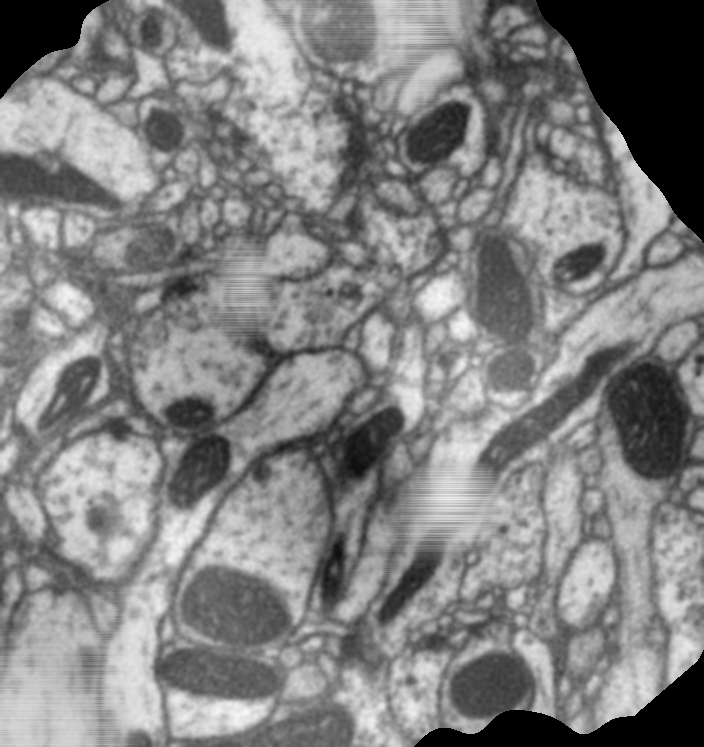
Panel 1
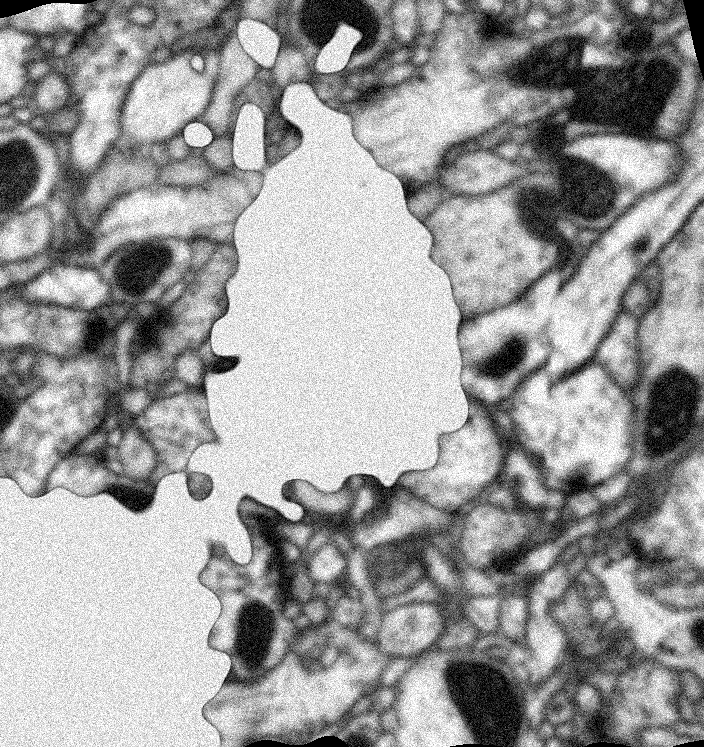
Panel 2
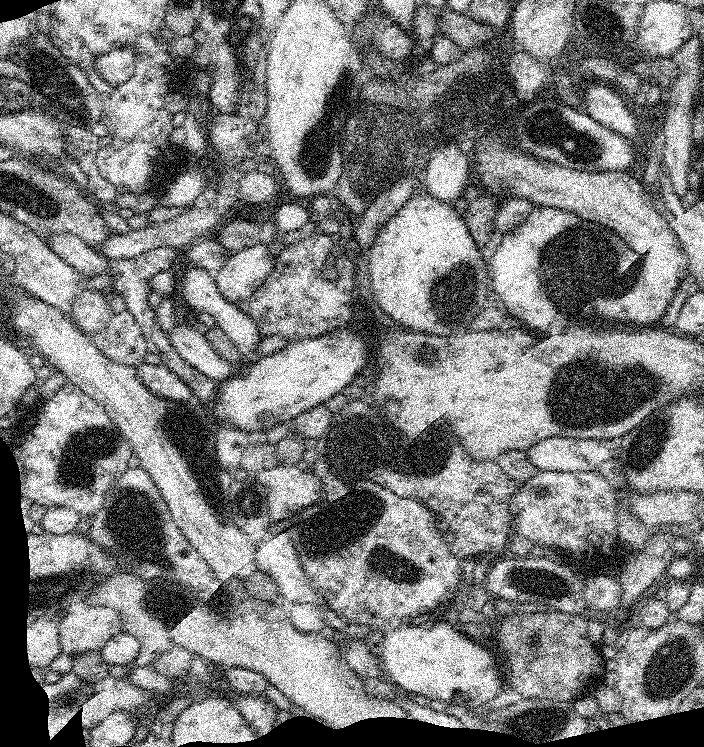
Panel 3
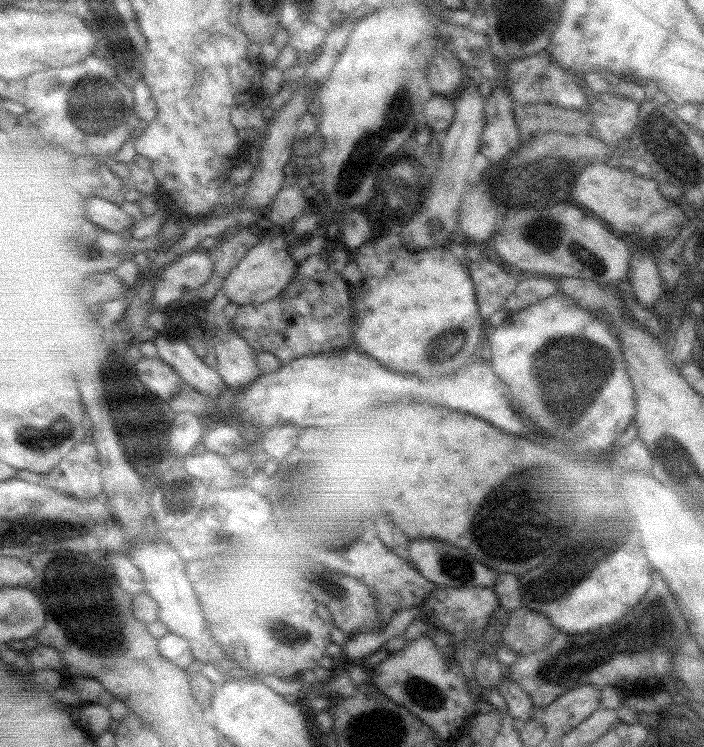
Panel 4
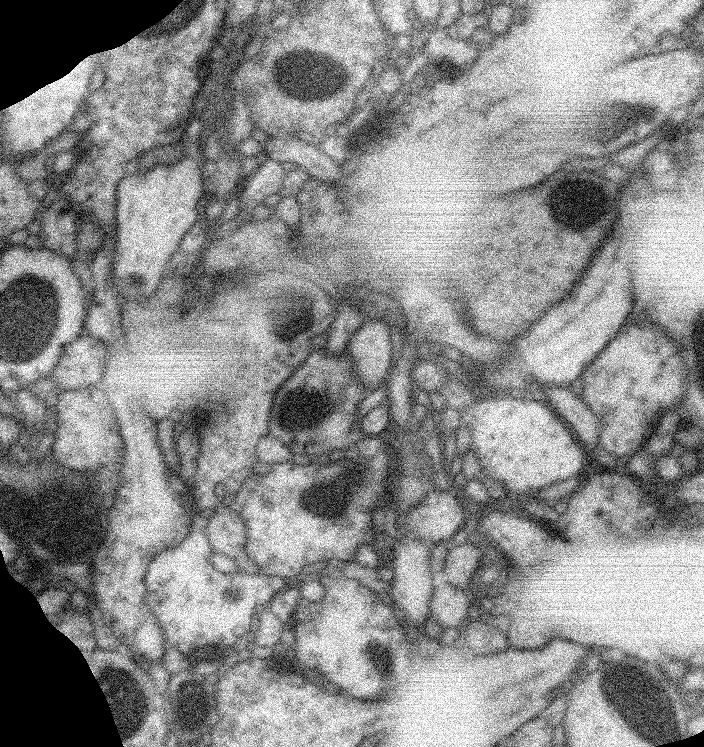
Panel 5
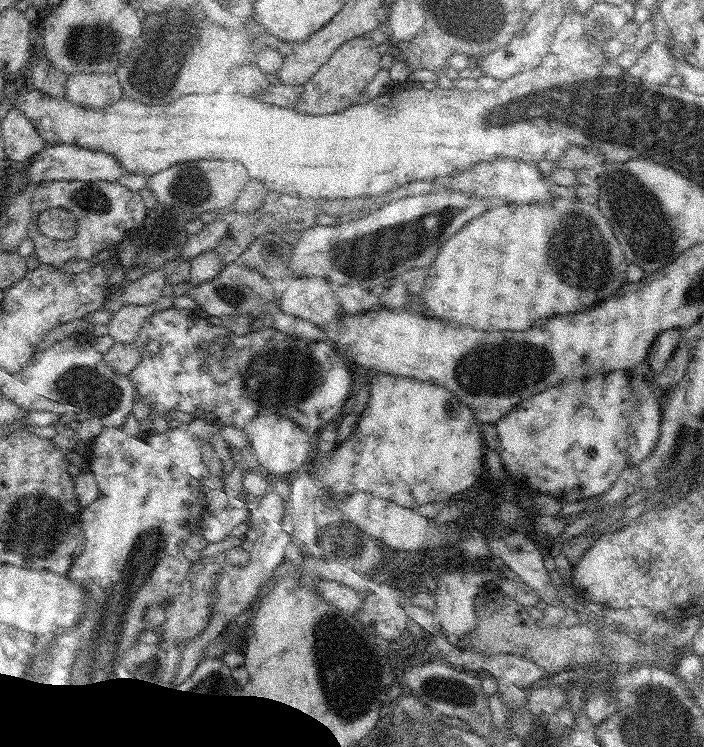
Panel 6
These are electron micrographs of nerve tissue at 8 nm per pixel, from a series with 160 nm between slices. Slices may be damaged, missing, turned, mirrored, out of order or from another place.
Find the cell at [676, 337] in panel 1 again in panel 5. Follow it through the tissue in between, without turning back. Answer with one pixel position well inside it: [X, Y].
[81, 364]

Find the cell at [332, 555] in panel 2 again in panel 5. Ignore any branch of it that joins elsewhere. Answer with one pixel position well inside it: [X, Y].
[448, 606]

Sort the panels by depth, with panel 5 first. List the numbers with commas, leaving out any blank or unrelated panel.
5, 2, 6, 1, 4, 3

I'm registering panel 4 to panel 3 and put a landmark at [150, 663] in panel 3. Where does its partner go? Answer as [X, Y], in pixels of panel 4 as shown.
[4, 650]

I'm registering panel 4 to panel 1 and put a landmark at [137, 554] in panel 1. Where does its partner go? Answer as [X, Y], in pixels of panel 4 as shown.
[579, 410]

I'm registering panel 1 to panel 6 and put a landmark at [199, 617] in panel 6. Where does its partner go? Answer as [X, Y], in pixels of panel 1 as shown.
[157, 92]

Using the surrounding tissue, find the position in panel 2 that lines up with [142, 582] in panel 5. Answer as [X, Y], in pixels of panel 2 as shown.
[42, 472]

